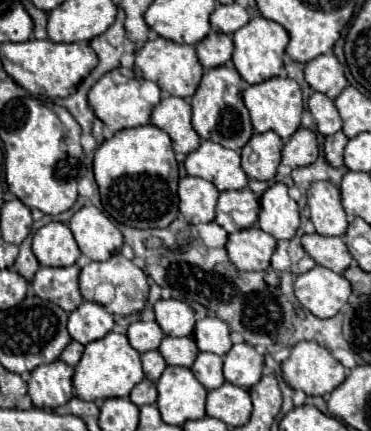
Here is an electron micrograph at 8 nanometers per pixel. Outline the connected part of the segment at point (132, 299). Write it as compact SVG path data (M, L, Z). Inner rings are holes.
M114 254L112 258L104 260L104 262L90 262L82 268L80 272L80 292L82 292L82 298L84 300L94 300L94 290L98 284L102 282L110 282L114 288L116 288L116 296L112 302L106 304L106 310L110 314L122 314L122 316L128 316L128 314L134 314L134 312L140 312L146 304L146 296L148 296L148 282L146 282L146 276L144 272L134 266L130 260L126 260L122 254Z

